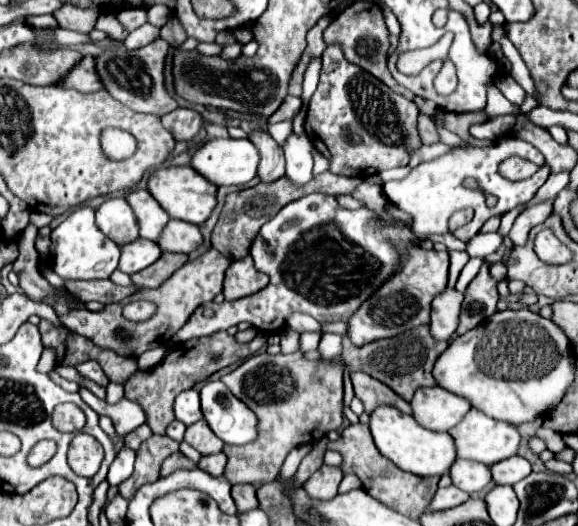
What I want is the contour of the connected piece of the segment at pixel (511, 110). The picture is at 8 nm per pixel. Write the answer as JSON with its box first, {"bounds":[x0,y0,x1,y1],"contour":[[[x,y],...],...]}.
{"bounds":[484,85,520,117],"contour":[[[488,85],[488,105],[484,107],[484,111],[490,117],[498,117],[498,115],[518,115],[520,107],[512,105],[494,85]]]}

